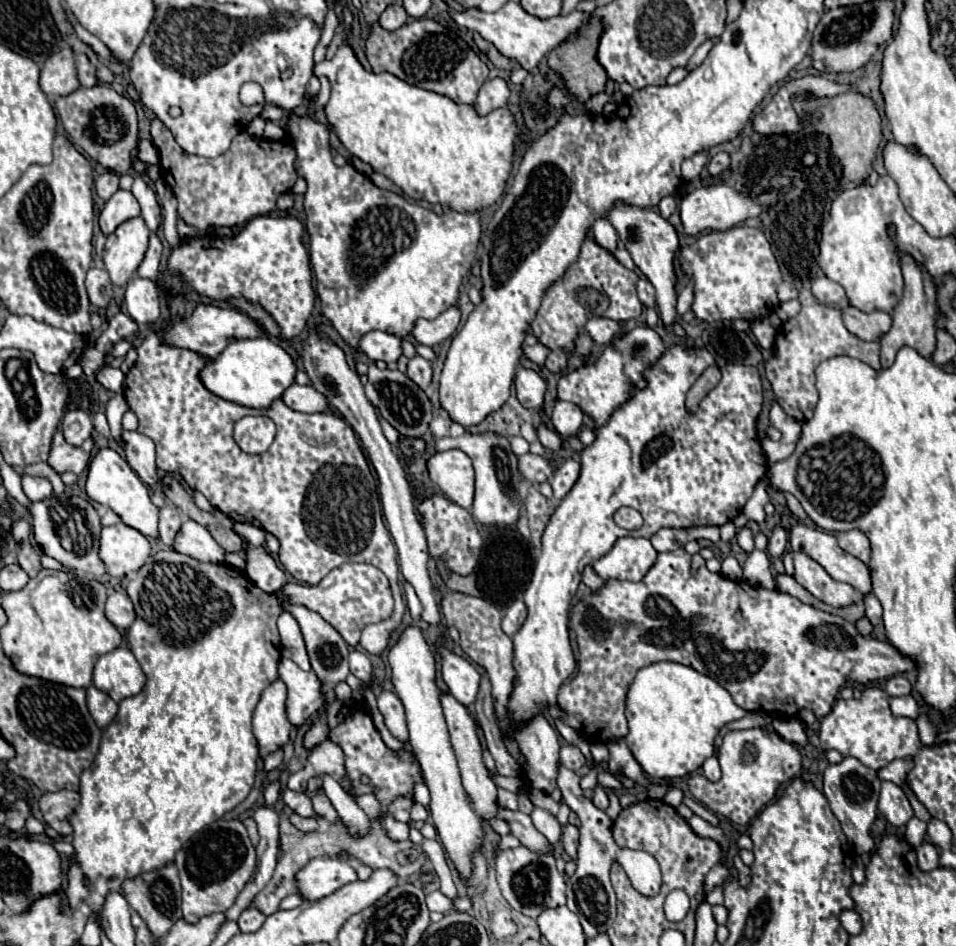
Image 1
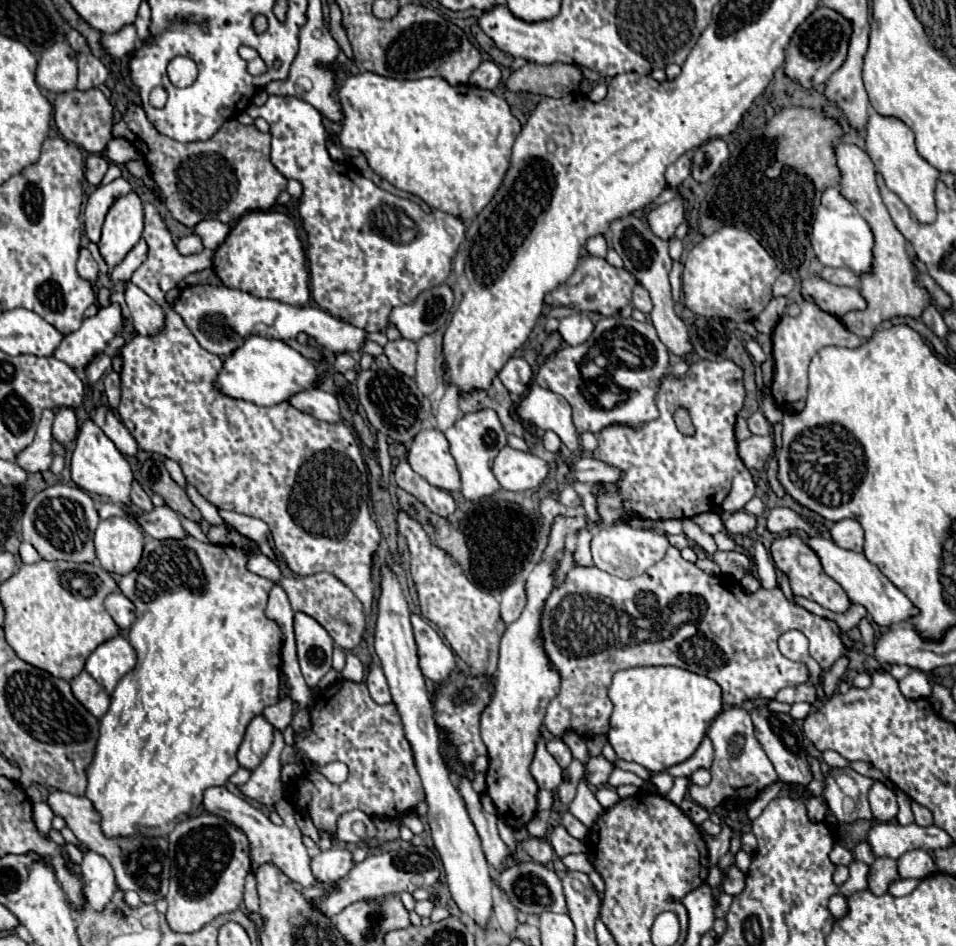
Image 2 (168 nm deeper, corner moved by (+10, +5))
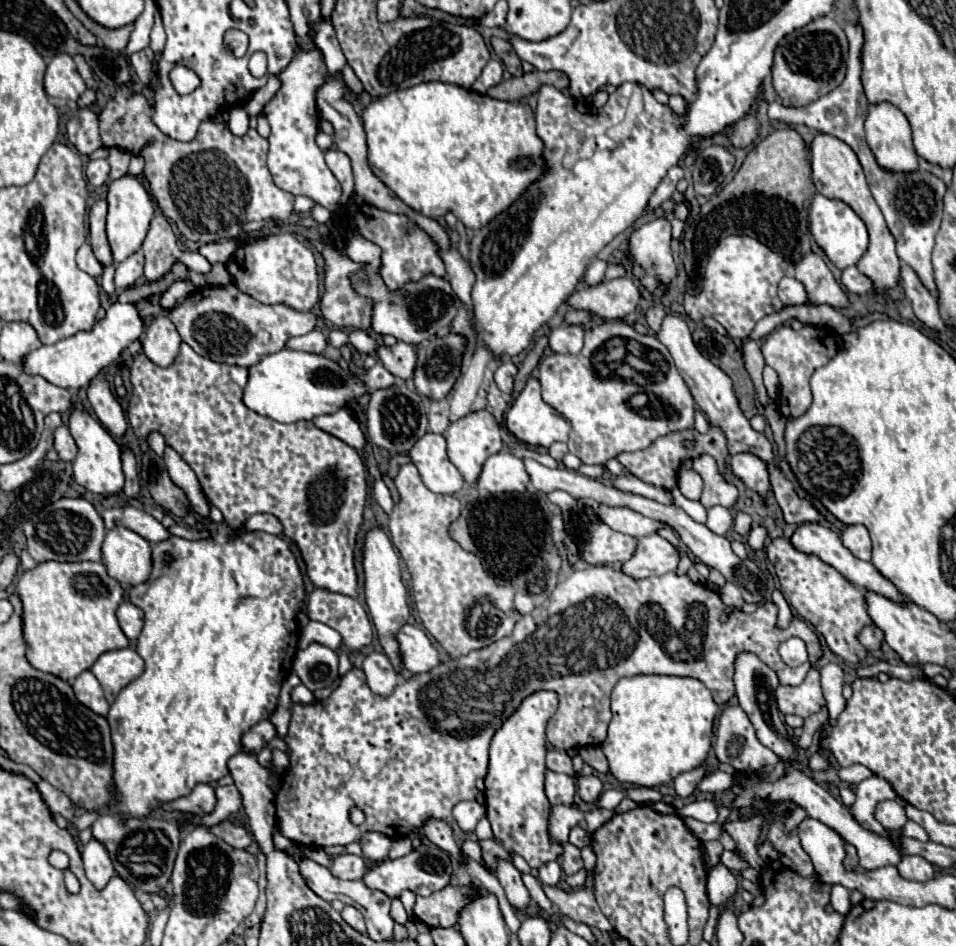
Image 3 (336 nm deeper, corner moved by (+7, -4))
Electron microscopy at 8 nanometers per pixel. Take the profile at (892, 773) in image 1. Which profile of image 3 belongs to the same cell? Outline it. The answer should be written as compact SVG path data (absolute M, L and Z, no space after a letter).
M853 764L853 766L847 766L847 768L841 768L839 770L839 776L841 776L841 780L845 780L845 782L853 782L853 784L859 784L859 782L863 782L865 778L869 778L869 776L873 776L873 772L867 768L867 766L863 766L863 764Z

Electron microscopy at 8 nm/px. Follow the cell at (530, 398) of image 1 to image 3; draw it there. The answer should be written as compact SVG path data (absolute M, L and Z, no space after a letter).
M503 360L501 366L495 370L495 384L497 384L497 388L499 388L501 392L505 392L505 394L511 394L515 374L517 374L515 364L513 364L511 360Z

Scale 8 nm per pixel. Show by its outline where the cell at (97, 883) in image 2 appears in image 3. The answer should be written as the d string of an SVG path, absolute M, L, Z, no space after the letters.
M91 838L83 848L81 848L81 856L83 856L83 864L85 864L85 874L87 878L97 886L103 888L103 884L107 884L107 880L115 874L111 858L105 850L105 846Z

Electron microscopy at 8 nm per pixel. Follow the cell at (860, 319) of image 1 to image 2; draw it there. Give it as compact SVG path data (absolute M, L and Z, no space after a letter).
M820 277L804 279L802 293L814 297L814 301L824 311L828 311L830 315L836 315L838 319L844 317L848 311L864 311L866 309L866 299L860 295L858 289L830 285L828 281L824 281Z

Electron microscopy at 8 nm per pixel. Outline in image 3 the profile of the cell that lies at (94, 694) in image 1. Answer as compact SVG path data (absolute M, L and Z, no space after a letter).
M91 670L81 672L75 680L73 680L73 692L77 696L77 700L81 704L85 704L87 708L91 708L95 714L99 716L107 716L109 712L109 704L103 696L103 688L97 682L97 678L93 676Z

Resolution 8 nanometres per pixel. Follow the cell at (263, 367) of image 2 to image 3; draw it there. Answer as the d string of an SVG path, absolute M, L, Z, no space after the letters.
M283 348L275 354L265 356L259 364L249 368L249 382L245 386L243 402L261 416L269 416L277 422L297 422L313 420L315 416L333 414L339 408L345 408L349 400L355 400L363 394L371 394L381 388L395 384L395 376L377 362L369 370L343 370L335 360L329 360L321 354L301 352Z

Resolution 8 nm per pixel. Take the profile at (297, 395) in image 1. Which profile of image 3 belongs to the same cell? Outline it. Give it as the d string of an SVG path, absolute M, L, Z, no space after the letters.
M341 408L335 414L327 414L327 416L317 416L313 418L313 424L333 436L337 436L339 440L347 442L351 448L361 450L365 446L365 434L359 426L359 422L355 420L355 416L351 414L349 408Z

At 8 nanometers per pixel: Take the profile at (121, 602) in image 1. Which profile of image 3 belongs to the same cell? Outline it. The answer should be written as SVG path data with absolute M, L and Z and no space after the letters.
M125 600L119 608L117 608L117 618L121 624L121 630L125 632L125 636L129 640L135 640L141 630L143 630L143 612L129 600Z

